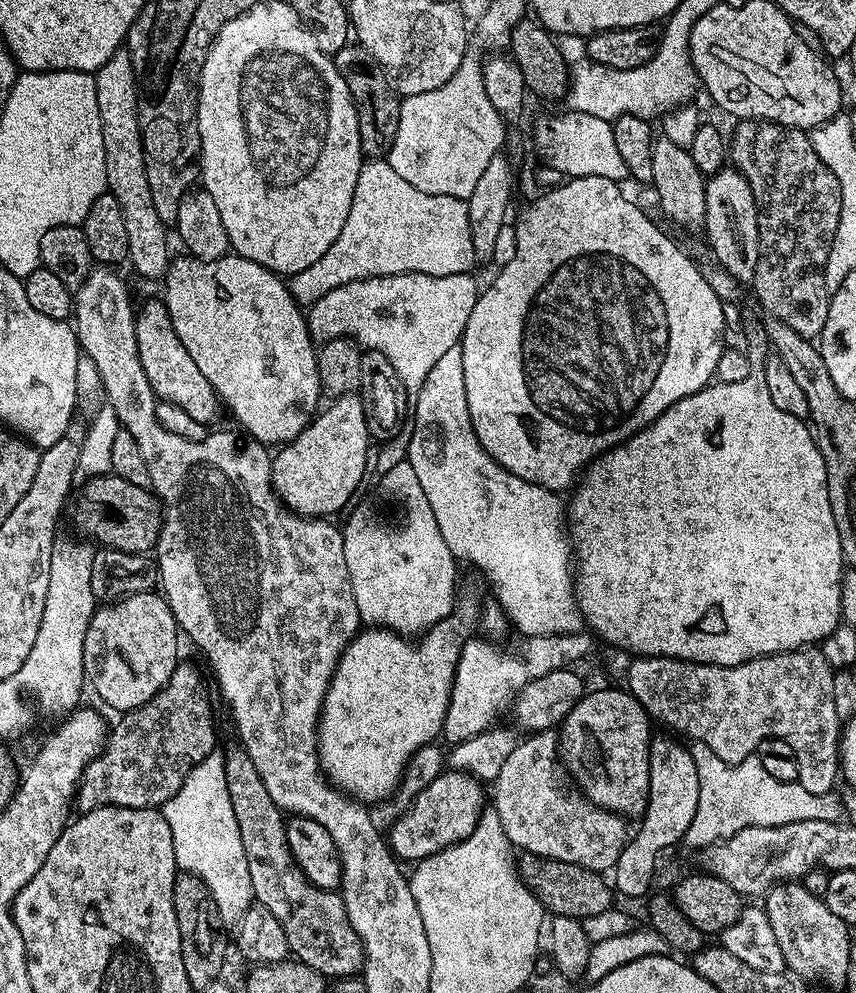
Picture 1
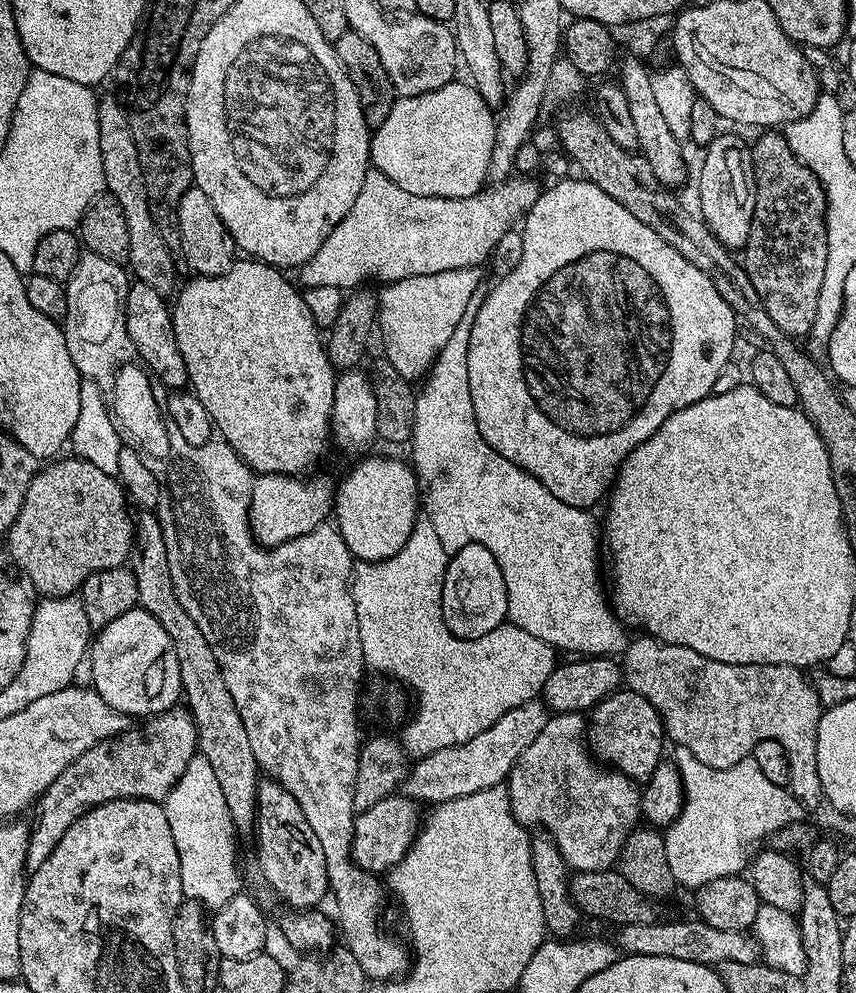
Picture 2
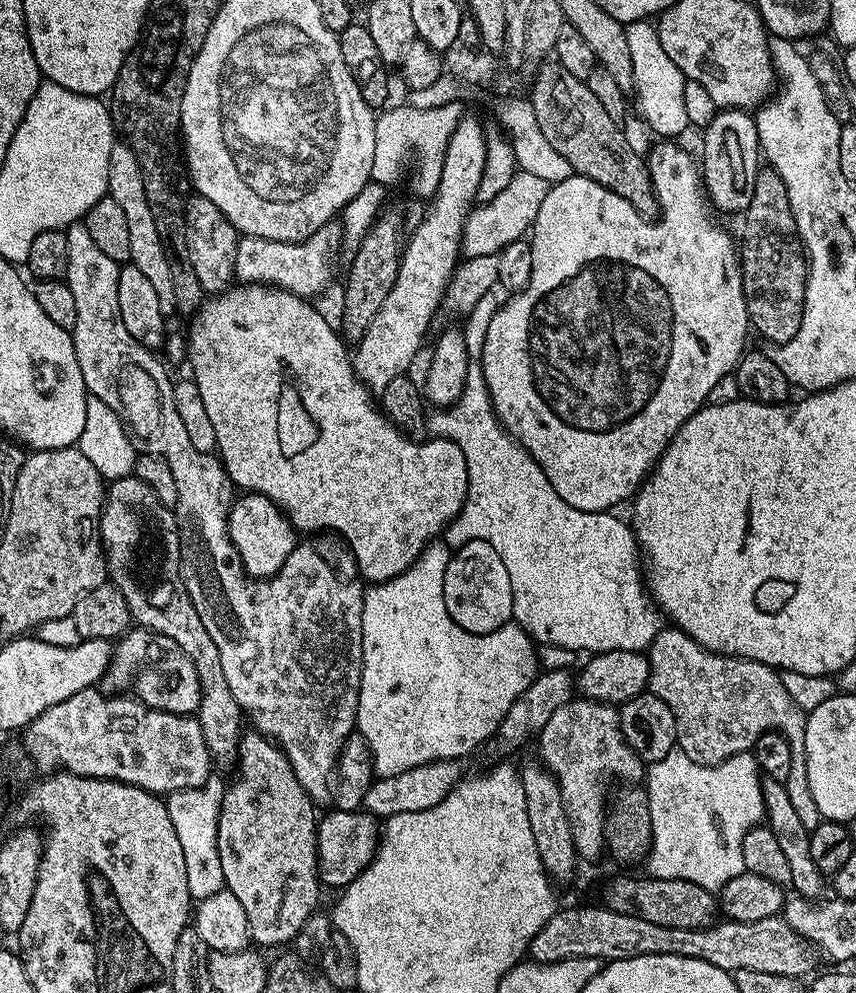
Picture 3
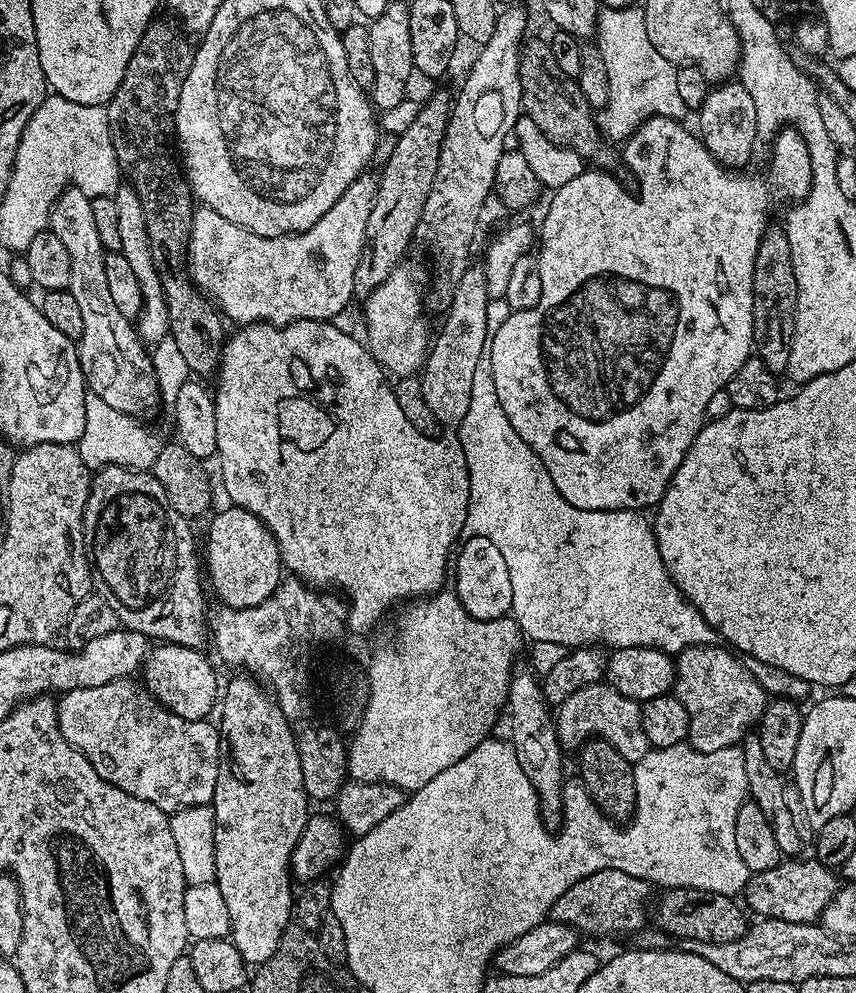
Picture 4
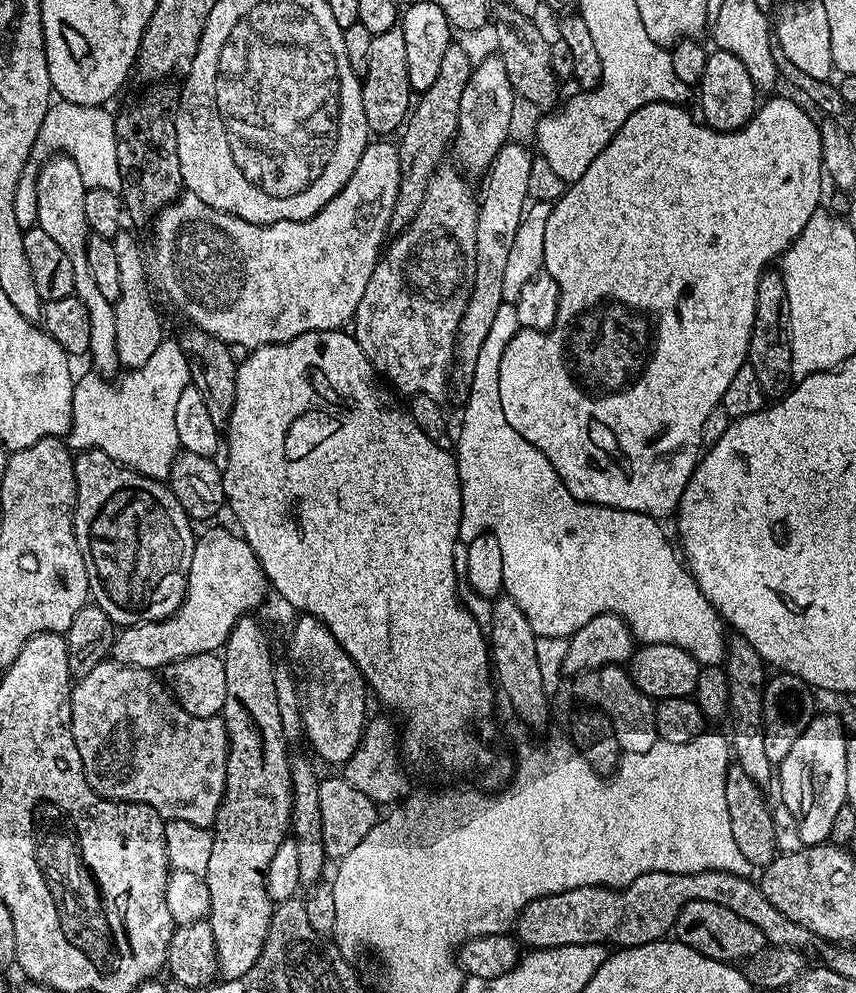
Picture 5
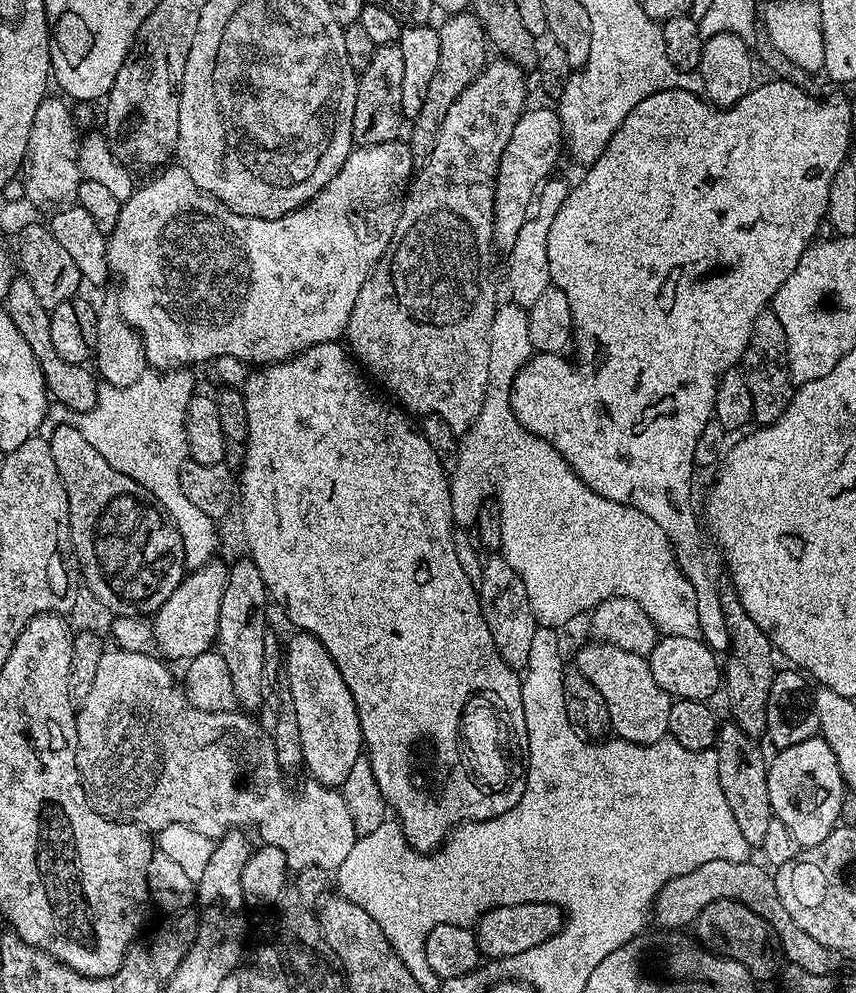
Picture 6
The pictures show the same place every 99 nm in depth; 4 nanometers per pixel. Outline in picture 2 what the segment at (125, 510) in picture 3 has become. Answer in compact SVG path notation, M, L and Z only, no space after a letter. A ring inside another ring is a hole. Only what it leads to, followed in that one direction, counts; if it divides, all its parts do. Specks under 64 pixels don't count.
M144 514L141 520L139 517L135 521L130 567L138 582L139 607L154 614L158 622L162 622L166 634L170 634L170 642L174 642L180 663L180 686L186 697L186 706L196 722L196 742L210 766L214 766L214 774L222 786L222 796L226 798L232 815L233 829L240 834L251 833L256 826L256 799L262 779L261 767L254 758L254 750L246 735L242 714L238 714L234 694L230 694L226 678L222 678L222 666L218 666L218 658L214 658L214 650L210 642L206 642L206 634L198 630L194 618L182 610L182 602L178 602L178 594L174 594L170 558L166 556L166 538L159 515Z

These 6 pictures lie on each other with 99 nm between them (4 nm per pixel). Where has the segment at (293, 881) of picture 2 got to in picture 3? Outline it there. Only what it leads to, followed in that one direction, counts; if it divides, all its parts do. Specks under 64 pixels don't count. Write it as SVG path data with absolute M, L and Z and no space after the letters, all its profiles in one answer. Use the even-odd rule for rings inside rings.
M248 730L240 737L236 777L225 787L218 818L218 858L222 858L222 878L227 891L242 902L250 922L251 943L261 949L295 941L302 926L317 911L322 885L316 869L316 826L318 812L302 790L286 754L275 739Z

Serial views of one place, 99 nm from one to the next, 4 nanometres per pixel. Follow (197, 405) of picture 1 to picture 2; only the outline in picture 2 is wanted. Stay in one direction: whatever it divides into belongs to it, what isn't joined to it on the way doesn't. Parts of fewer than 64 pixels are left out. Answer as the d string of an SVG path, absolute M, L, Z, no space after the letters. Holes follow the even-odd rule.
M136 280L129 283L126 302L126 330L130 334L130 342L134 342L134 350L144 359L149 372L156 376L168 390L180 390L188 384L188 371L182 362L182 354L178 350L178 342L172 329L172 308L169 301L154 286L146 286L146 282Z

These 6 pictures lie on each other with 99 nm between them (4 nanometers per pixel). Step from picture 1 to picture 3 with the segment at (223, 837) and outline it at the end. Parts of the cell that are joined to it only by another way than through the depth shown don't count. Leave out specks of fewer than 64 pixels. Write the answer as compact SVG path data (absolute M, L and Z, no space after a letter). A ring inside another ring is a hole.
M213 774L200 788L187 788L181 792L173 792L167 797L170 822L174 822L174 830L178 834L178 842L182 842L182 854L186 854L186 882L193 901L199 902L210 898L210 894L225 891L222 878L222 858L218 858L218 818L226 787L219 775Z

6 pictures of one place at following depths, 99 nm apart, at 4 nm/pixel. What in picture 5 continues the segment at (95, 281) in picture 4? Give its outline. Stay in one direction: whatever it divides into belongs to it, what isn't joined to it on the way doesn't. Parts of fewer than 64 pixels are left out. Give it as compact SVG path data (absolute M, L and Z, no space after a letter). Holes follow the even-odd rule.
M63 154L49 155L41 164L44 165L39 165L36 174L36 224L42 230L46 230L46 234L50 234L50 238L54 238L58 246L62 246L62 250L66 250L74 266L74 295L82 302L82 306L86 306L90 314L90 346L87 355L92 356L91 367L105 378L115 377L122 368L116 353L116 310L113 301L106 299L98 291L98 282L94 282L93 276L90 275L90 262L86 262L90 229L86 222L84 175L82 170L78 170L76 163Z

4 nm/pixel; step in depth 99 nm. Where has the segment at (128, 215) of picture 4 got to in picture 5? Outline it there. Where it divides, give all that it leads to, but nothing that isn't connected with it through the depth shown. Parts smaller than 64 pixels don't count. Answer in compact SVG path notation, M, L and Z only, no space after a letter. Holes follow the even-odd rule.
M128 230L119 232L112 241L114 254L118 254L118 282L120 293L114 301L116 310L116 353L125 369L141 368L152 361L154 350L166 338L164 324L160 321L160 312L152 301L153 285L150 283L150 268L146 256L140 253L134 237Z

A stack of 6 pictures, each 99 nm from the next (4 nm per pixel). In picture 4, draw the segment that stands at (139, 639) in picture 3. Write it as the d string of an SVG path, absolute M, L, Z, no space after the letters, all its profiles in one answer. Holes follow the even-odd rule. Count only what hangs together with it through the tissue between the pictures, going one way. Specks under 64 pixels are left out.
M160 642L149 651L142 669L142 683L155 700L169 708L178 718L202 720L211 717L218 704L216 672L205 653L198 648Z

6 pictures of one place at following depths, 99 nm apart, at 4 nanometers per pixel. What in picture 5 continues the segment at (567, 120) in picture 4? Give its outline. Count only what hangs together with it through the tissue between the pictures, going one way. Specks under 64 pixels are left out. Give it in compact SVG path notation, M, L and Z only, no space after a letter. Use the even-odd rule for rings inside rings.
M506 2L491 5L490 24L497 30L495 51L506 66L506 74L510 74L510 86L523 103L525 100L536 108L544 108L540 110L552 110L561 99L559 88L561 85L550 66L549 37L546 38L540 33L536 22L533 17L518 14L518 10L514 10L514 6Z

